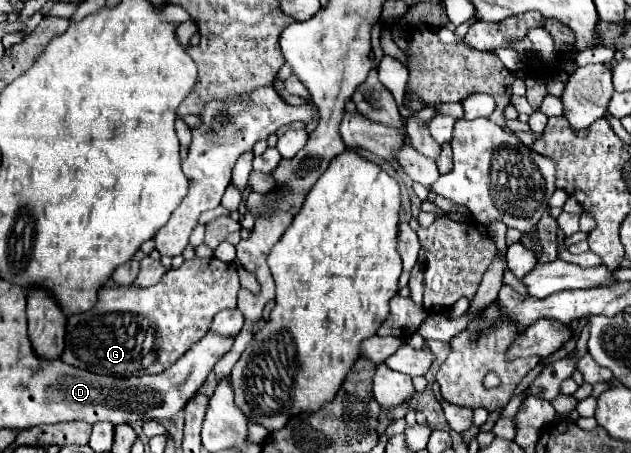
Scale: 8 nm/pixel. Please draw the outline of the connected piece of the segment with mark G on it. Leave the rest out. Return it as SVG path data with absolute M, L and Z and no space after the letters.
M194 256L192 260L184 260L180 268L168 270L166 276L150 288L140 288L140 286L106 288L104 286L98 292L100 298L92 312L76 314L68 318L66 348L62 354L62 362L102 376L130 378L130 376L144 376L144 374L160 374L160 370L172 366L172 362L176 362L180 354L190 350L210 330L216 312L236 306L238 290L240 290L240 282L238 282L236 264L234 262L226 264L214 256L212 258Z

